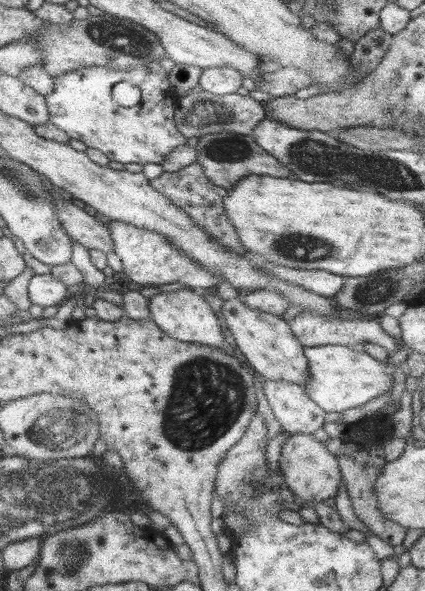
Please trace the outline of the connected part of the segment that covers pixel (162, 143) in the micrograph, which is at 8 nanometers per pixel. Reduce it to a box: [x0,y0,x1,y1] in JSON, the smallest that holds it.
[45,59,187,163]

